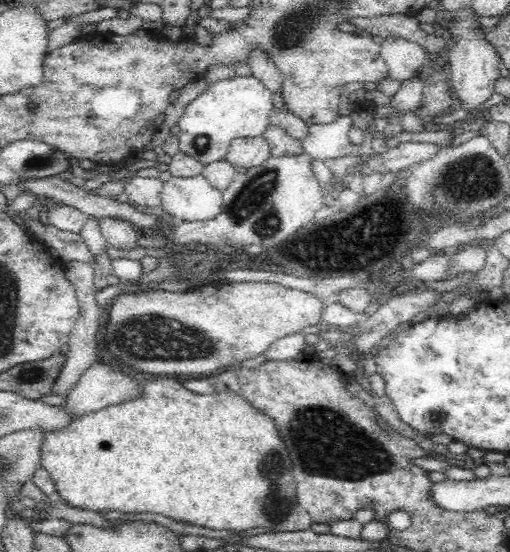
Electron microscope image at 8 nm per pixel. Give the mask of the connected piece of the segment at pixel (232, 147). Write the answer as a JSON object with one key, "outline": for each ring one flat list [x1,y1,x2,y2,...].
{"outline":[[238,135,226,143,224,159,234,166,256,167,268,157,268,144,264,136]]}

